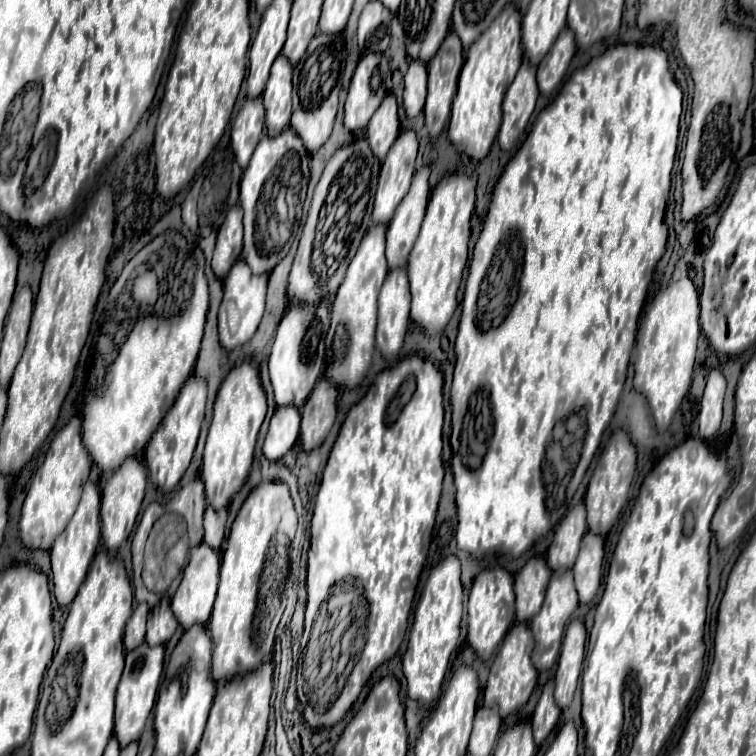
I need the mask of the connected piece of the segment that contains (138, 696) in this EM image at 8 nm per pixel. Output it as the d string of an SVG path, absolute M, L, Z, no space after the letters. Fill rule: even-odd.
M141 643L137 649L127 651L125 655L125 669L117 687L117 703L115 703L115 735L119 739L119 745L137 741L145 727L145 721L153 709L157 687L163 673L163 653L165 653L163 645L151 647L147 643Z

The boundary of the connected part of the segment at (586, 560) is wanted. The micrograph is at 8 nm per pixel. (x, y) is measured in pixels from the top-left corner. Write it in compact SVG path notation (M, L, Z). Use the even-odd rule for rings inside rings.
M585 533L581 539L579 555L573 565L575 587L581 603L591 603L603 577L603 537Z

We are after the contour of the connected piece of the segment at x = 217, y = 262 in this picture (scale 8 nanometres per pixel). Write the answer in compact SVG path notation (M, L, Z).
M233 205L227 211L227 217L223 225L219 227L217 233L217 243L215 243L215 255L213 255L213 271L219 279L227 275L231 265L237 261L241 253L241 241L243 241L243 225L241 225L241 207Z

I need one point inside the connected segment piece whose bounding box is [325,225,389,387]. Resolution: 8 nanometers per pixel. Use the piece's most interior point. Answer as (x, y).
(353, 314)

